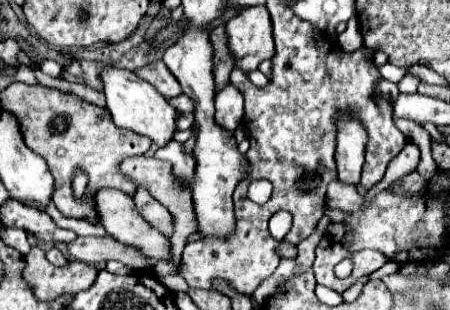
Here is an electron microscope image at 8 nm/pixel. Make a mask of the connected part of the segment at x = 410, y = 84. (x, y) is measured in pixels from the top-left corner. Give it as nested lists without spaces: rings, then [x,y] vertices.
[[[406,74],[404,80],[398,84],[398,88],[400,88],[400,92],[408,92],[408,94],[412,94],[412,92],[416,92],[418,84],[420,84],[420,78],[418,78],[418,76]]]

